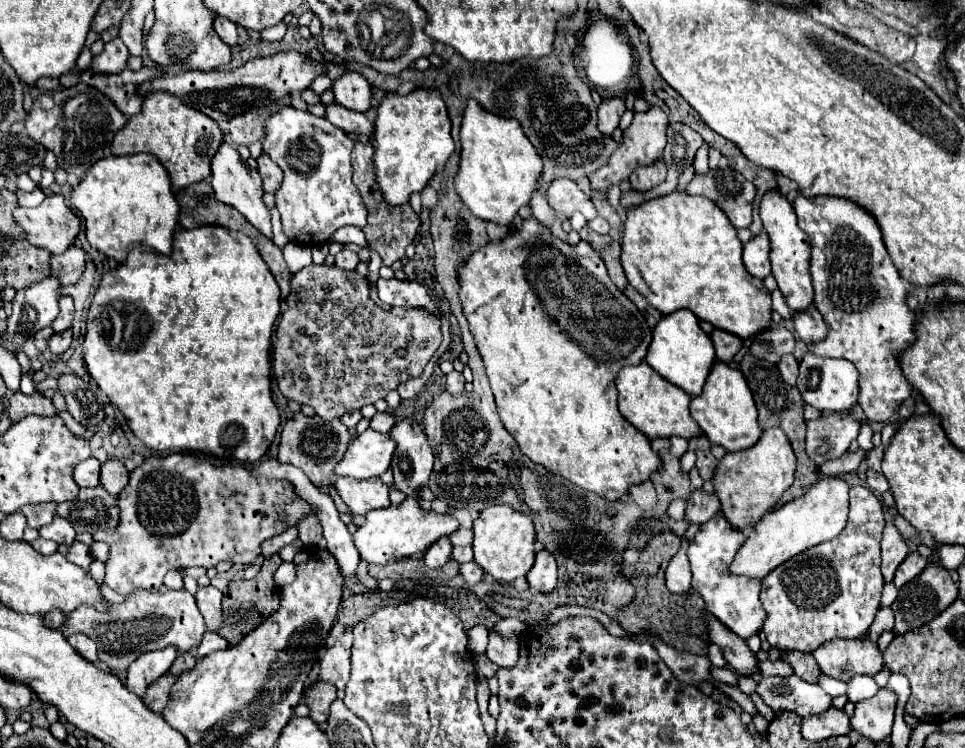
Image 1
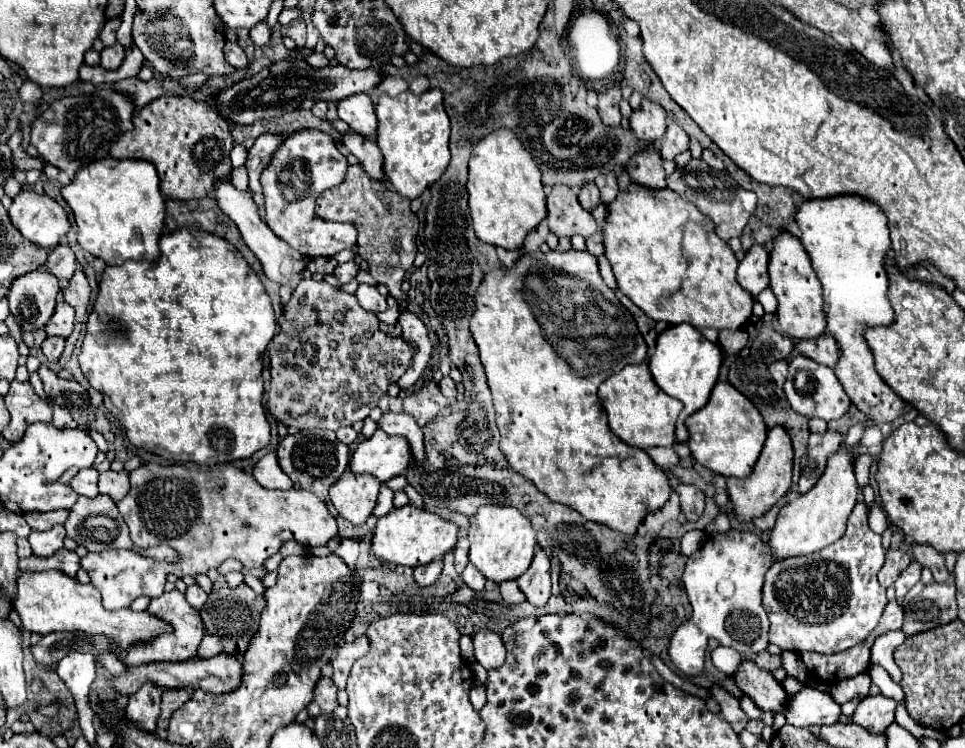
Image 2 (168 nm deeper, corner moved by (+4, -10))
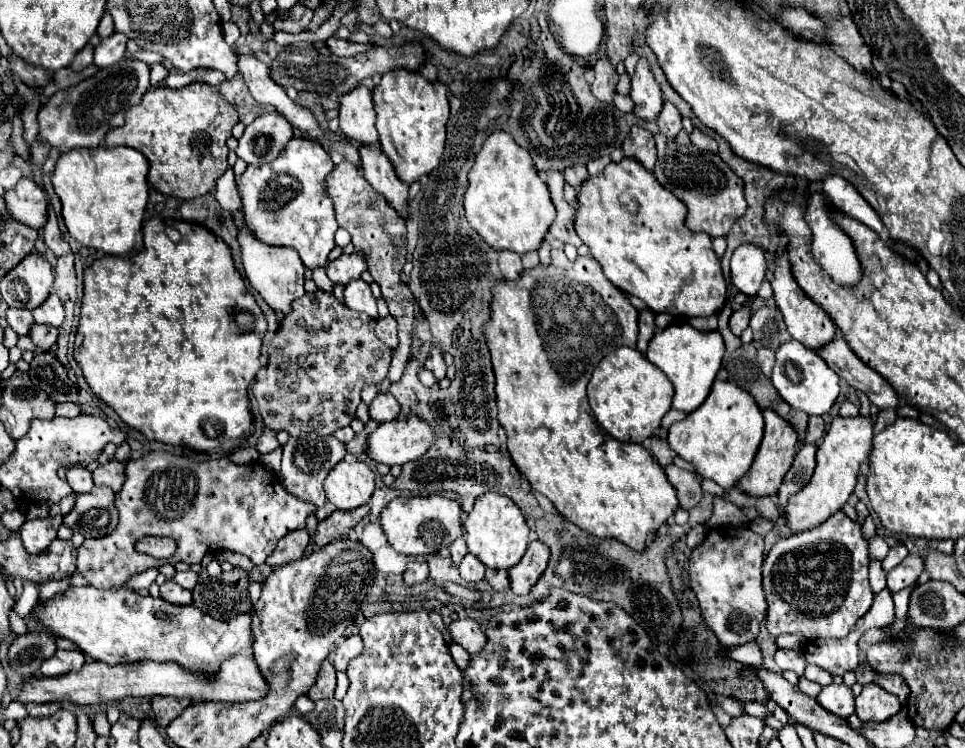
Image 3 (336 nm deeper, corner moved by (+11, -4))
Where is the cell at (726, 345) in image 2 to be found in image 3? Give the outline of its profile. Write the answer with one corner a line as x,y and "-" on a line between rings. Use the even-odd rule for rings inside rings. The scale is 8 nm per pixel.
751,300
747,304
743,304
741,310
733,312
729,318
729,328
735,336
741,336
741,332
749,326
749,306
751,306

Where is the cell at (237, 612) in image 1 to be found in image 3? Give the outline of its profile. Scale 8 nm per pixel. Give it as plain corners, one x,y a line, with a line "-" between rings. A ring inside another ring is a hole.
241,568
223,572
219,578
201,574
199,584
193,590
193,606
213,616
215,620
231,620
239,612
251,612
249,600
249,576

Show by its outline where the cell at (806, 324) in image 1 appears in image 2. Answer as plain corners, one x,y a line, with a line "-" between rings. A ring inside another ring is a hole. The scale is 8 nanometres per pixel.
830,334
826,338
798,342
796,352
806,354
812,360
816,360
818,364
826,364
830,368
834,368
838,364
838,342
834,342
834,338
830,338

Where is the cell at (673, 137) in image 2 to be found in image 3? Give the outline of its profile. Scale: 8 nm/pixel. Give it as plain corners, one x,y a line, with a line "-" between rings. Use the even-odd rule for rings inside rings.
667,102
663,104
657,126
659,126
659,134
665,136
667,142
671,142
679,134
679,130
683,126
681,126
681,116
679,116
679,112
677,112
677,108
673,104
667,104

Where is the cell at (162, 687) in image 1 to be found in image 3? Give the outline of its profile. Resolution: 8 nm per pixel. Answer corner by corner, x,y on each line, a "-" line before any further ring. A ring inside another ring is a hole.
153,696
151,698
151,706
153,706
153,712
155,712
155,722
163,728
171,720
175,720
189,704
191,704
189,698
173,698
173,696

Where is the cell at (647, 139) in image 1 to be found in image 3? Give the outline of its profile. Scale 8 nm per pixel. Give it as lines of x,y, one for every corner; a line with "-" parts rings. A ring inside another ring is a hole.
639,60
635,76
631,80
631,100
635,102
633,114
637,118
641,118
643,122
657,120
657,116
661,112
663,98
661,98
659,84
651,76
651,72
649,72
647,64
643,64
643,60

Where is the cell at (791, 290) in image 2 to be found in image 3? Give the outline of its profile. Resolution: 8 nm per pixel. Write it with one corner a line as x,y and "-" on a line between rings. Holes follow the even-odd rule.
783,252
781,256
775,258
775,270
773,270
773,280
771,280
771,286
773,286
773,298
775,298
775,304
779,306
781,314
783,314
783,320
785,320
785,326
787,326
787,332
799,340
803,346
811,348
811,350
817,350
821,348
823,344
827,344
833,336
835,336
835,322
831,320
831,316
819,306
815,304
797,284
795,276
793,276
793,270
791,270
791,264
787,260
787,252

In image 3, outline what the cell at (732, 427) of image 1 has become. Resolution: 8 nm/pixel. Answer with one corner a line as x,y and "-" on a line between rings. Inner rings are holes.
715,380
707,400
687,414
685,420
679,420
669,428
667,442
681,458
691,462
703,478
711,478
729,490
749,470
761,436
763,416
755,400
751,400
741,388
735,388
735,384

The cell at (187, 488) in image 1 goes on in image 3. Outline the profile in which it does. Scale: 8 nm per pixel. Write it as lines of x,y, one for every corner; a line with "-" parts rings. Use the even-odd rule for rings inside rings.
149,452
141,456
139,460
127,462
127,480
115,496
115,506
119,510
119,524
117,528
103,538
97,540
85,540
77,548
77,572
87,578
87,582
95,588
103,590
119,590
125,588
125,584
145,572
147,568
159,568
163,564
177,564
187,562
195,564
201,562
205,554
219,550
231,550
245,554
255,566
263,564
265,558
273,552
279,538
283,538
289,532
295,532
299,528
305,528
307,518
315,514
317,506
305,500
299,500
295,494
289,494
279,478
259,466
259,462
251,462
245,466
239,466
231,462
229,458
217,458
217,460
203,460
193,462
185,456
175,456
171,452
-
143,536
169,536
177,542
177,552
169,560
157,560
147,554
139,554
135,550
135,542

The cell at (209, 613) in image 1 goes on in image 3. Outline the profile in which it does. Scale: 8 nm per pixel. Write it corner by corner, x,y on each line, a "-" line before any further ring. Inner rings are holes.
187,570
187,572
177,572
177,574
173,576
173,582
177,582
179,586
183,586
183,588
187,588
187,590
193,590
195,584
197,584
197,574
191,572
191,570

